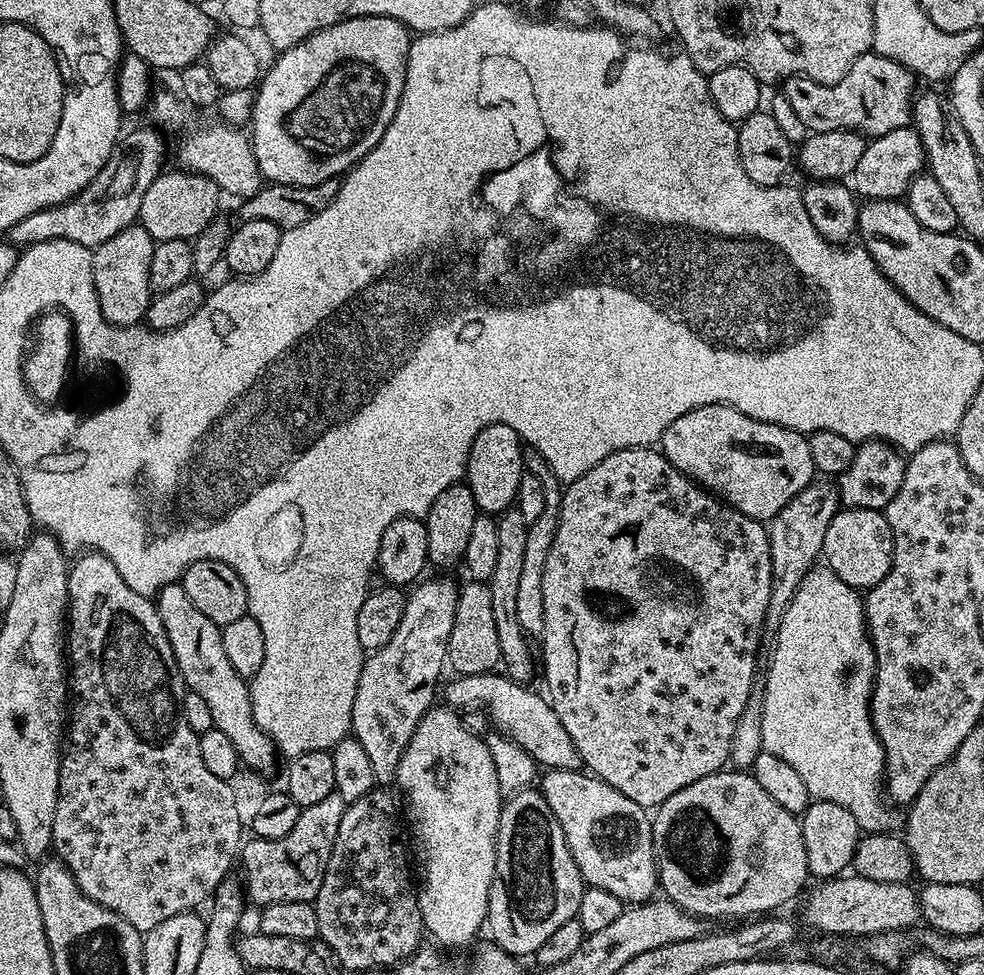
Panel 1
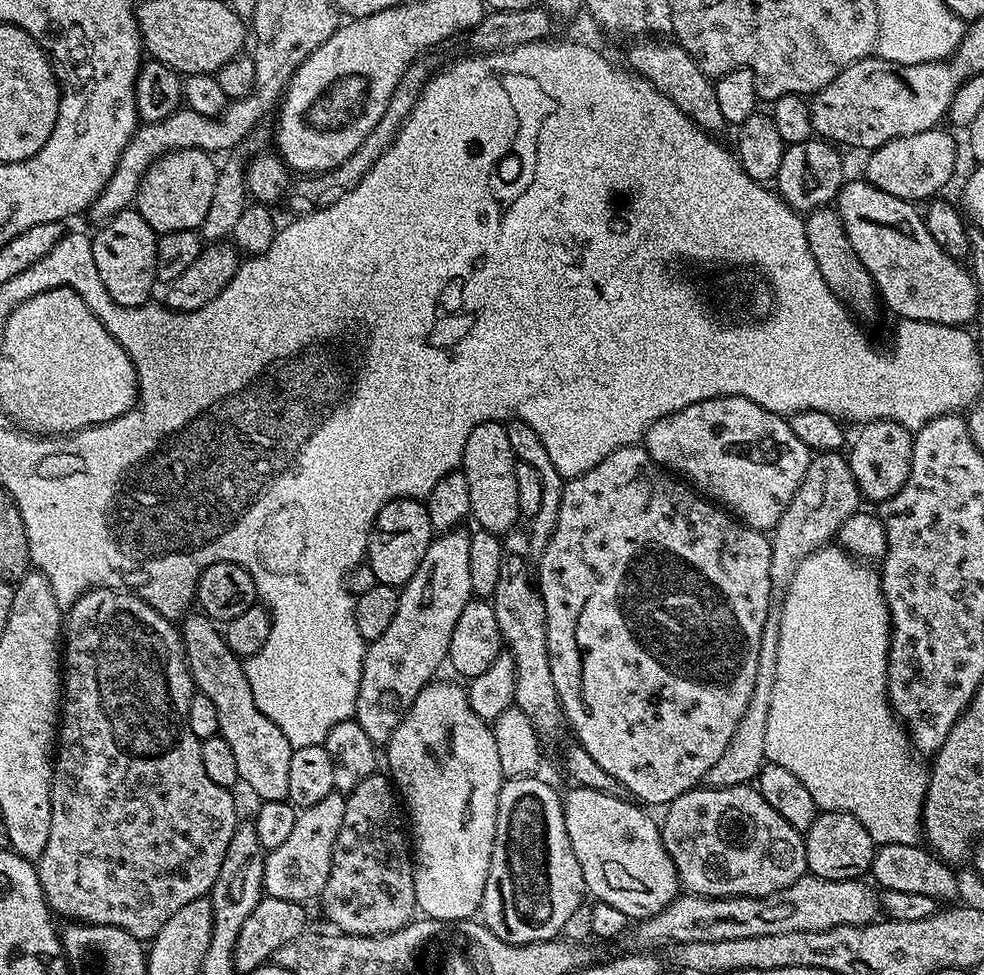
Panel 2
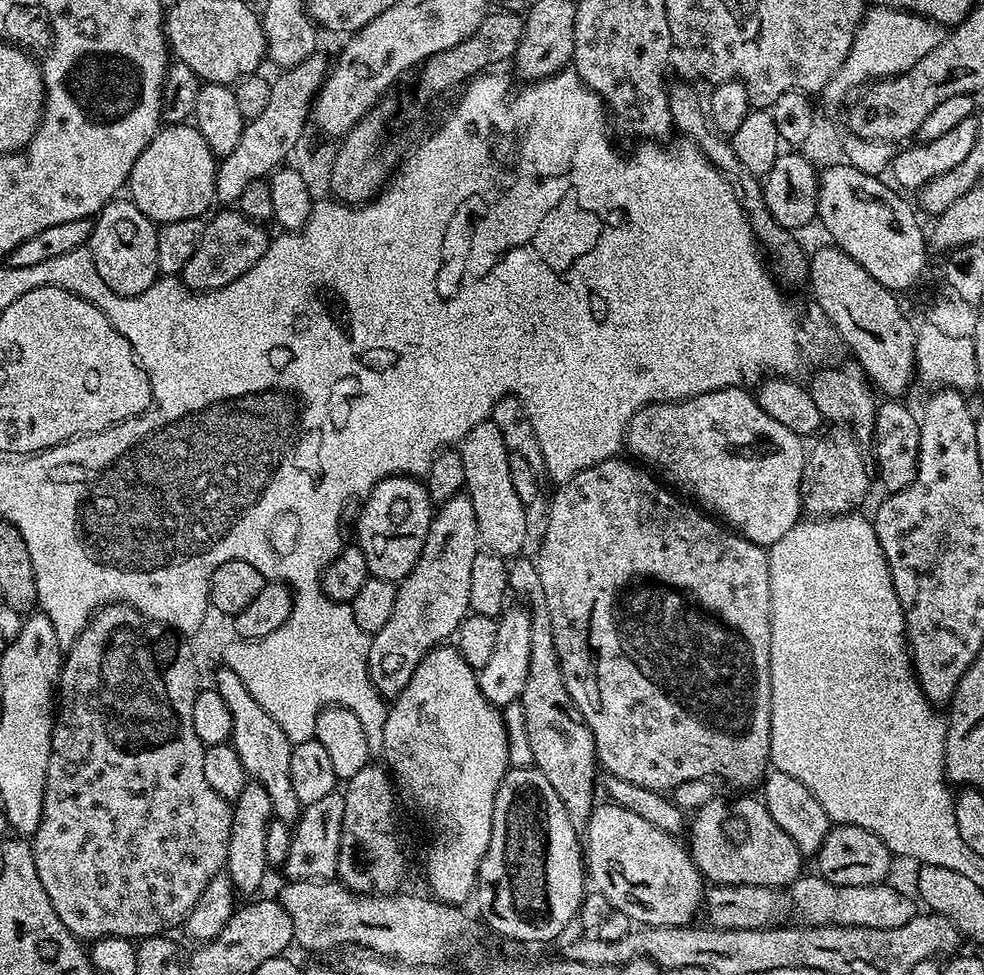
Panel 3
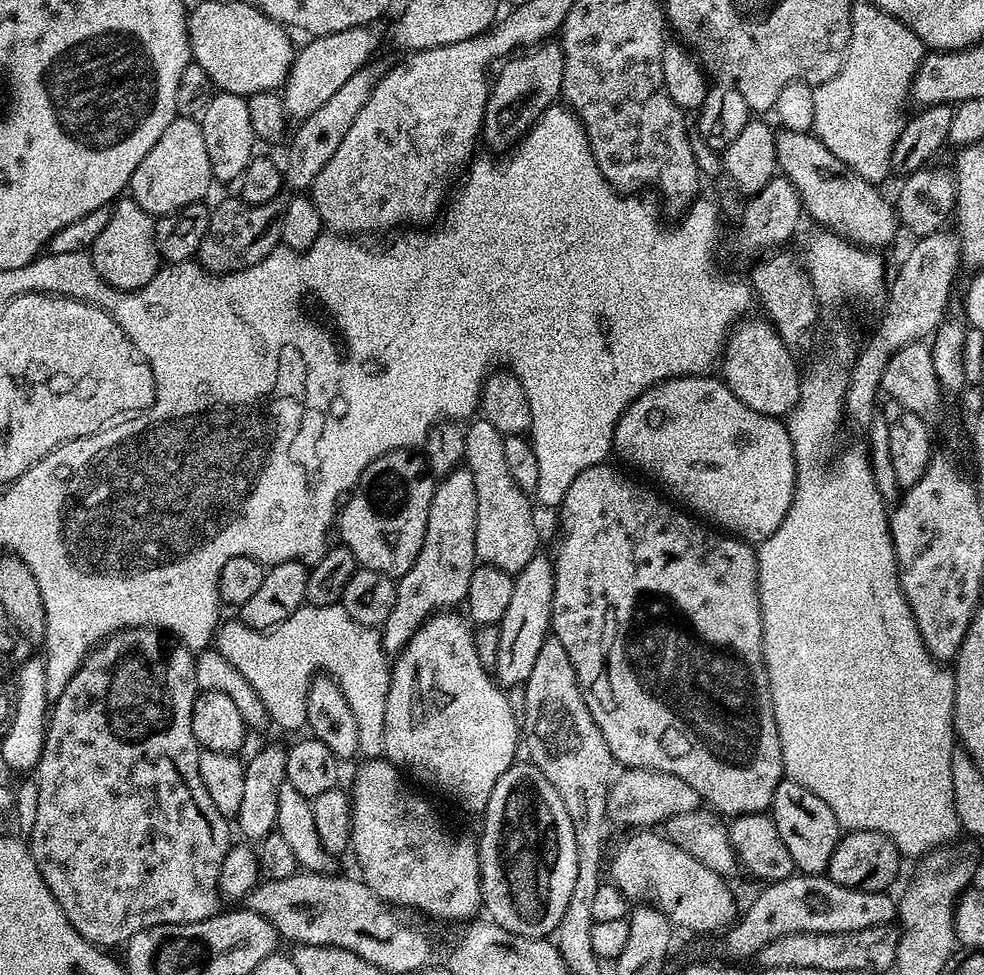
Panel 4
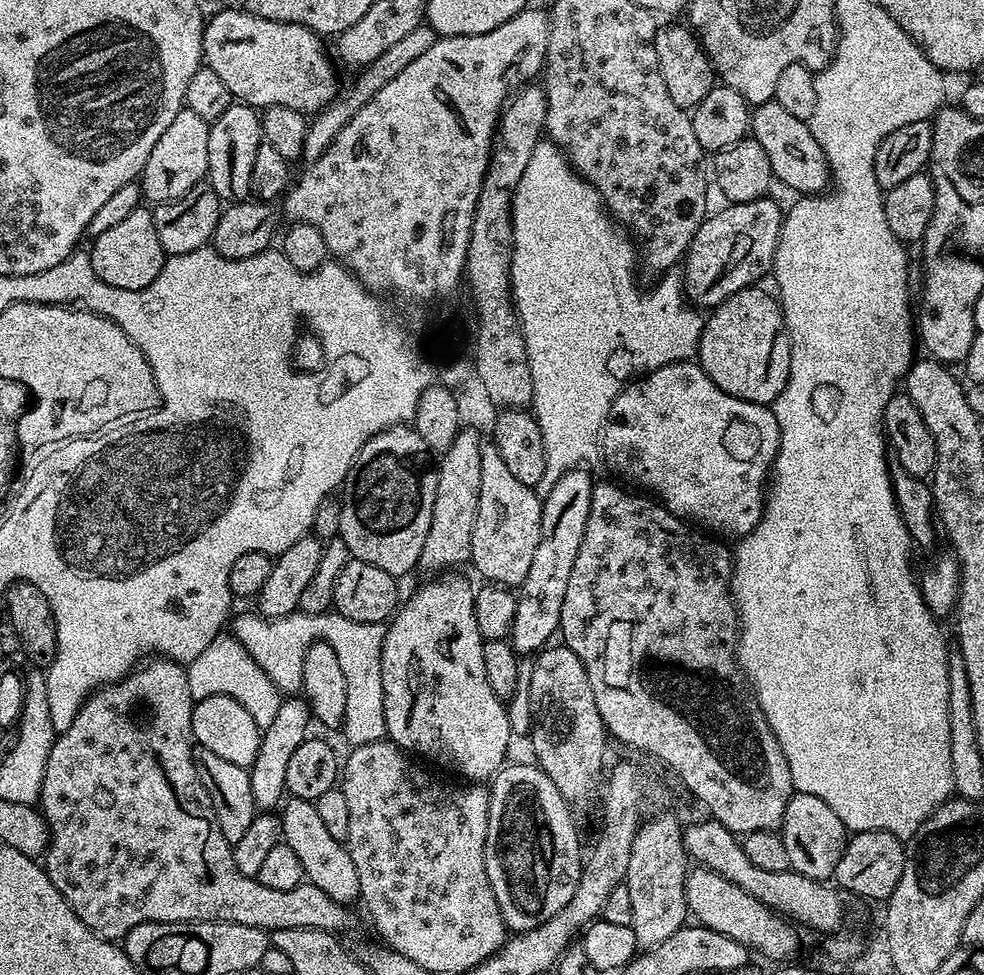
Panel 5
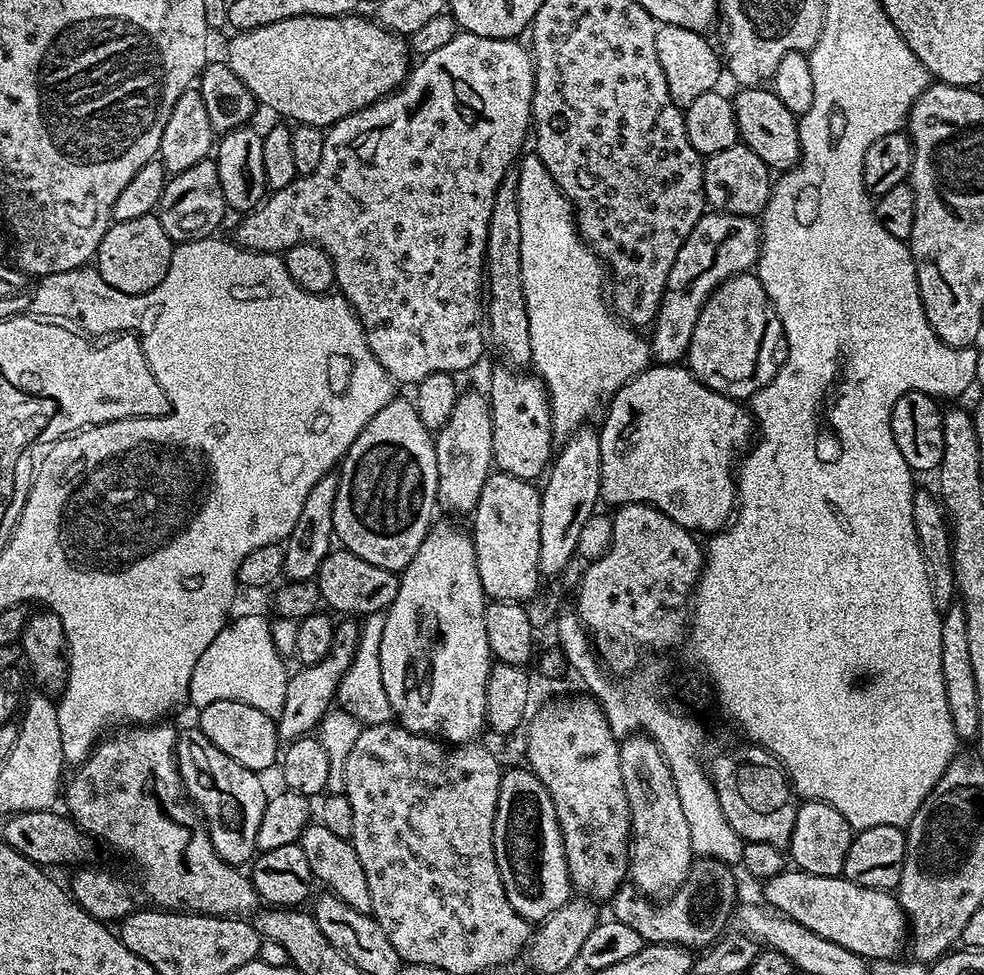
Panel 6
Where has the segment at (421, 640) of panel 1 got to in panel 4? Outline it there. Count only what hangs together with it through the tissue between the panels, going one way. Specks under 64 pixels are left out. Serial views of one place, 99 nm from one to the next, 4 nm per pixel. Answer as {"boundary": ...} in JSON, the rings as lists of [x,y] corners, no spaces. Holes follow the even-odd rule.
{"boundary":[[[467,466],[458,467],[437,483],[430,502],[430,514],[426,518],[422,550],[418,550],[414,566],[396,580],[394,610],[390,610],[390,618],[386,618],[379,629],[380,645],[385,652],[398,654],[437,612],[455,609],[467,601],[470,574],[478,563],[474,546],[477,518],[478,494],[474,490],[474,474],[470,474]]]}

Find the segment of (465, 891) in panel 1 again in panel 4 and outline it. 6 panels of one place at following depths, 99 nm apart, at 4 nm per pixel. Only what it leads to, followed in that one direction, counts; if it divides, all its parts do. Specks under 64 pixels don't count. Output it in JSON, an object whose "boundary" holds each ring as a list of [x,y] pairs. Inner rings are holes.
{"boundary":[[[456,610],[437,612],[395,657],[390,668],[392,677],[386,698],[384,756],[401,770],[406,769],[407,772],[408,767],[409,777],[417,776],[422,783],[445,792],[466,811],[480,814],[490,802],[490,794],[498,778],[517,763],[516,744],[518,748],[522,728],[518,715],[510,708],[508,692],[495,683],[489,669],[478,662],[472,637],[473,625],[458,613]]]}

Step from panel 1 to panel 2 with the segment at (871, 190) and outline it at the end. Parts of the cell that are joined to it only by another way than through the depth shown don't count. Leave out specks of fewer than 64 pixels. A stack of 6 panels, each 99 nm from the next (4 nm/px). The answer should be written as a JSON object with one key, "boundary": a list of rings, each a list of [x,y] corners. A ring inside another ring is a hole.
{"boundary":[[[937,126],[930,130],[922,130],[922,134],[910,134],[909,136],[903,136],[902,138],[894,138],[890,142],[886,142],[881,148],[873,148],[867,153],[868,161],[864,164],[864,172],[862,172],[863,179],[867,180],[869,184],[878,186],[878,190],[886,190],[886,194],[894,194],[894,198],[902,198],[909,202],[928,202],[933,199],[948,183],[952,180],[952,175],[956,172],[956,140],[948,132],[943,132],[943,127]]]}

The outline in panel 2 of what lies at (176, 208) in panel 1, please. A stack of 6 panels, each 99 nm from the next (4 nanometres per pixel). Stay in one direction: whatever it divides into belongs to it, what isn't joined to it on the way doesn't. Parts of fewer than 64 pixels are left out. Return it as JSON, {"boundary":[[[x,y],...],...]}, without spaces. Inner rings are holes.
{"boundary":[[[179,148],[159,156],[140,179],[134,201],[135,211],[157,234],[201,227],[214,195],[218,164],[207,152],[197,148]]]}

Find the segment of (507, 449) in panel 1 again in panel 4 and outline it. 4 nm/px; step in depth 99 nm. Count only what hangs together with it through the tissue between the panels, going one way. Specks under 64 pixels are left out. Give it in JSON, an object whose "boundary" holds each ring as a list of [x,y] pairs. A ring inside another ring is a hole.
{"boundary":[[[476,419],[464,428],[464,464],[470,474],[474,474],[474,490],[478,494],[478,518],[474,530],[476,559],[479,563],[515,574],[538,554],[539,548],[536,547],[540,544],[540,532],[532,517],[533,501],[529,493],[522,491],[518,482],[510,478],[510,470],[506,467],[504,435],[494,430],[488,420]]]}

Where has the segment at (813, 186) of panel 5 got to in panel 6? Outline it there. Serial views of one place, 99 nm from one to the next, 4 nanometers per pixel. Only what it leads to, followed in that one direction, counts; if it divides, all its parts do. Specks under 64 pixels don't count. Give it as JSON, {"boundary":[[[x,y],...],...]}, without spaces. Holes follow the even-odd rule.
{"boundary":[[[757,86],[754,88],[741,87],[740,93],[734,96],[736,106],[736,121],[740,131],[740,140],[762,162],[766,162],[769,169],[783,174],[795,164],[800,163],[800,125],[798,117],[786,106],[782,106],[782,101],[778,99],[778,94],[774,94],[771,87]]]}

